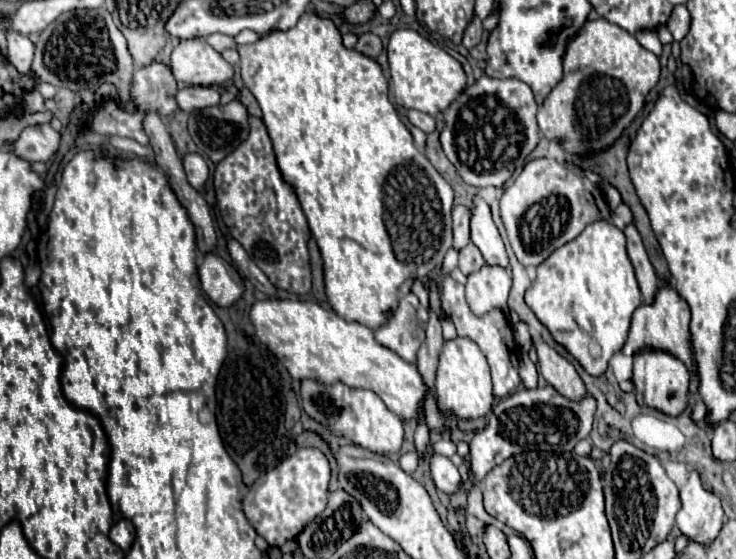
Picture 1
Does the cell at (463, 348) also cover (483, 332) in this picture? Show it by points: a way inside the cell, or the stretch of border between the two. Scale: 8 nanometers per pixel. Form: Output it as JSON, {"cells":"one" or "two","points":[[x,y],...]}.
{"cells":"two","points":[[458,337],[469,338],[472,342],[475,342],[475,345],[478,345],[483,357],[486,357],[491,377]]}

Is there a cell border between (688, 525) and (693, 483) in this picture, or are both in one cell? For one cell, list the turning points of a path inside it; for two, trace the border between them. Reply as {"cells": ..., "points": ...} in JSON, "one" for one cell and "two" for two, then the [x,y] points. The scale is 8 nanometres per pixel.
{"cells":"one","points":[[692,522]]}

